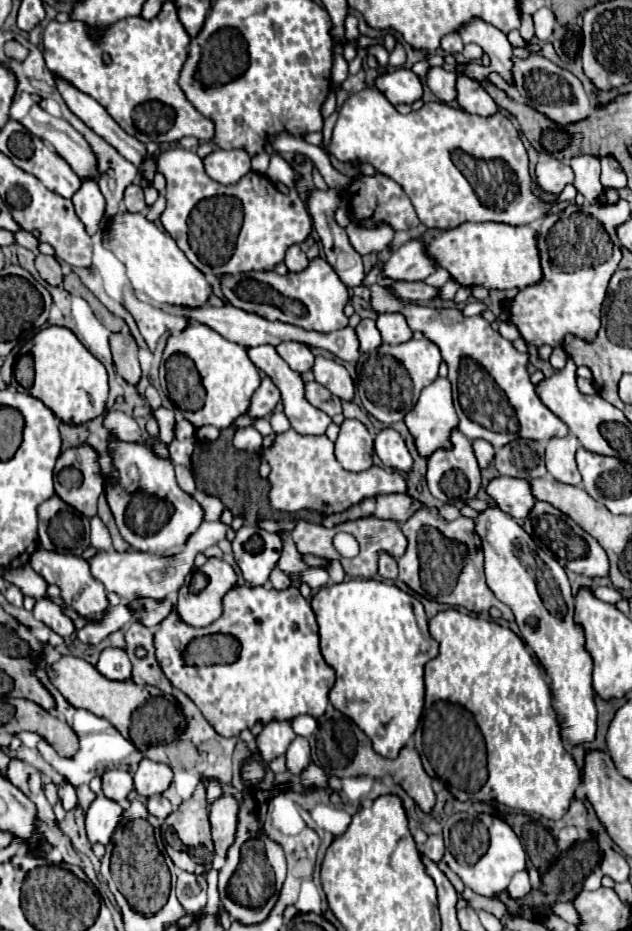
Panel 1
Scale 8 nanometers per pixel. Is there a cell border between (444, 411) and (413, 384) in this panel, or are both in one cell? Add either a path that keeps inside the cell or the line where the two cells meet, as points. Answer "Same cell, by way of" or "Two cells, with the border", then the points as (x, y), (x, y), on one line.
Two cells, with the border (403, 422), (408, 411), (418, 402), (422, 389), (431, 385), (432, 381), (439, 377)

